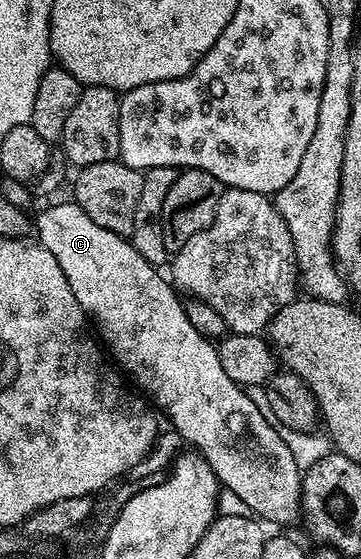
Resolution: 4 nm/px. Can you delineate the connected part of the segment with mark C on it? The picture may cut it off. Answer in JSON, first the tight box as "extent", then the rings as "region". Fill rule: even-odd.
{"extent":[33,201,303,524],"region":[[[74,201],[55,203],[52,207],[45,208],[40,213],[39,220],[36,223],[34,220],[33,227],[34,230],[35,227],[39,230],[38,242],[49,249],[53,257],[57,257],[57,265],[61,265],[61,273],[65,273],[65,281],[69,281],[73,297],[77,297],[81,309],[90,316],[94,326],[95,323],[99,326],[104,339],[102,342],[111,346],[116,359],[114,362],[135,378],[134,386],[160,412],[163,410],[167,414],[176,433],[185,442],[195,446],[192,448],[203,456],[209,469],[213,469],[213,473],[219,478],[220,484],[241,497],[245,505],[249,505],[252,516],[268,524],[298,520],[301,515],[299,498],[303,488],[301,471],[286,447],[280,428],[271,419],[263,417],[260,410],[249,401],[246,390],[237,386],[226,375],[225,369],[221,369],[218,346],[197,333],[193,325],[189,325],[189,317],[185,317],[176,288],[166,278],[163,280],[159,276],[160,268],[145,261],[145,257],[137,253],[130,238],[109,229],[101,229],[97,221],[89,221],[89,213],[85,213],[85,209],[81,209]]]}

